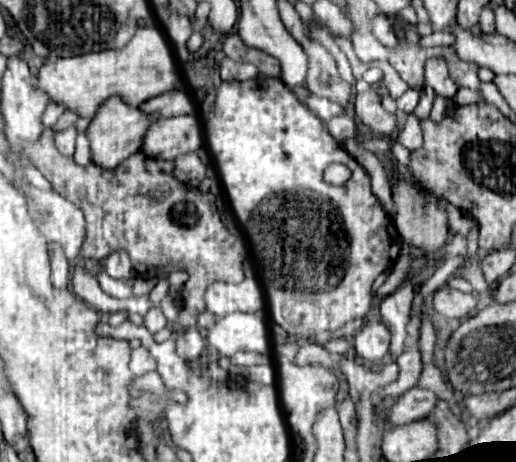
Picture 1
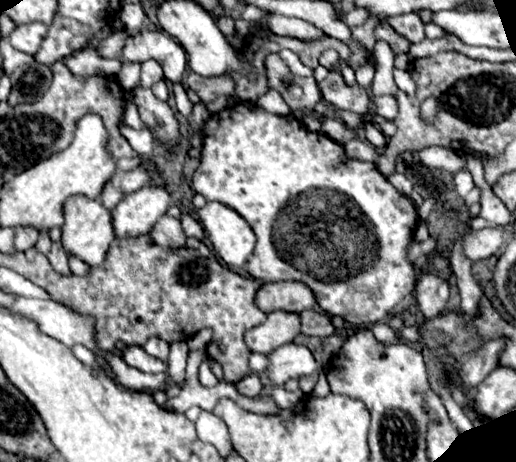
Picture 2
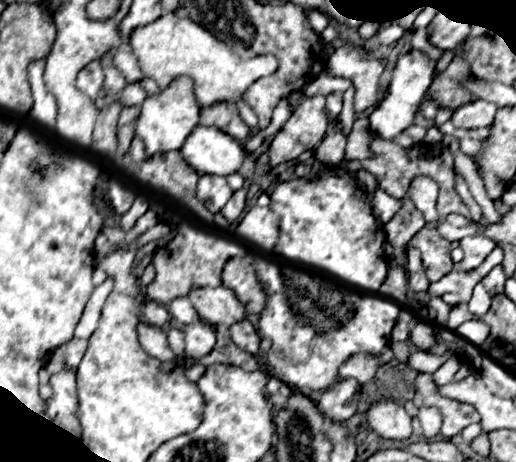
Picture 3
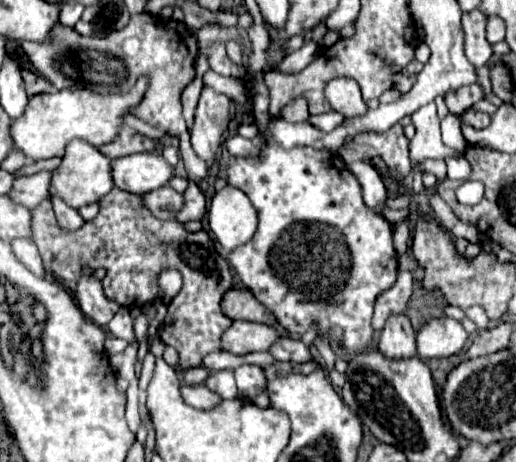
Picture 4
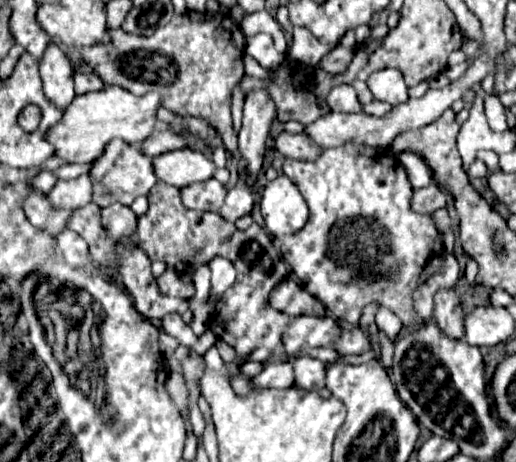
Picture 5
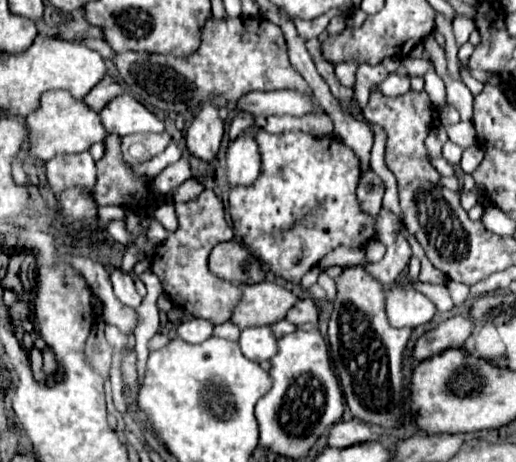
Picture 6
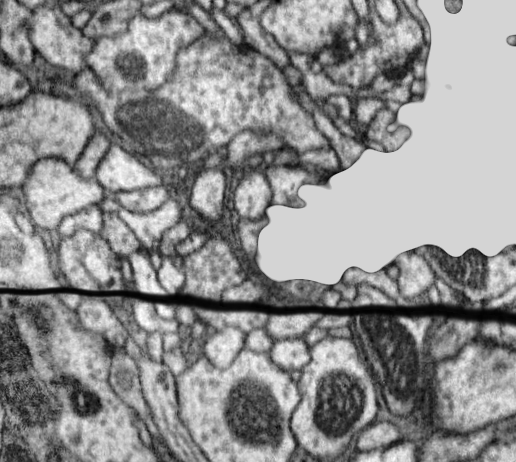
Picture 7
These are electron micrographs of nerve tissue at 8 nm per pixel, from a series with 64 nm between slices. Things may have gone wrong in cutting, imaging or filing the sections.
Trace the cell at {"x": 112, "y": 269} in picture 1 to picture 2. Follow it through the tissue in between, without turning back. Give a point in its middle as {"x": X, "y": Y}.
{"x": 155, "y": 347}

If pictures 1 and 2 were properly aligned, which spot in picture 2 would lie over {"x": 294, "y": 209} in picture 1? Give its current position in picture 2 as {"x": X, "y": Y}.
{"x": 312, "y": 211}

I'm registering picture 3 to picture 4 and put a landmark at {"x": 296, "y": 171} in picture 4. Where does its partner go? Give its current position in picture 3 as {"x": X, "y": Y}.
{"x": 339, "y": 228}

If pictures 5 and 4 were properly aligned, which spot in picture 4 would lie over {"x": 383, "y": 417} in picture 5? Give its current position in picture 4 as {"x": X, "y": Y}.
{"x": 328, "y": 426}

